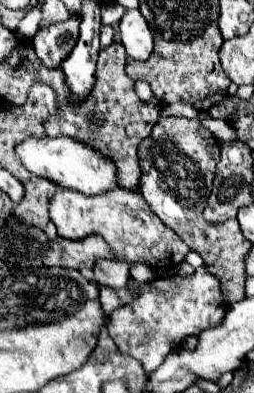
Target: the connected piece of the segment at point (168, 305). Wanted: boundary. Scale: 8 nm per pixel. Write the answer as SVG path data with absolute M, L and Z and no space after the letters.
M199 267L189 277L163 277L139 283L139 297L109 315L107 331L121 353L137 359L143 369L151 373L171 351L181 347L185 337L219 325L225 311L227 303L221 295L219 281L205 267Z

